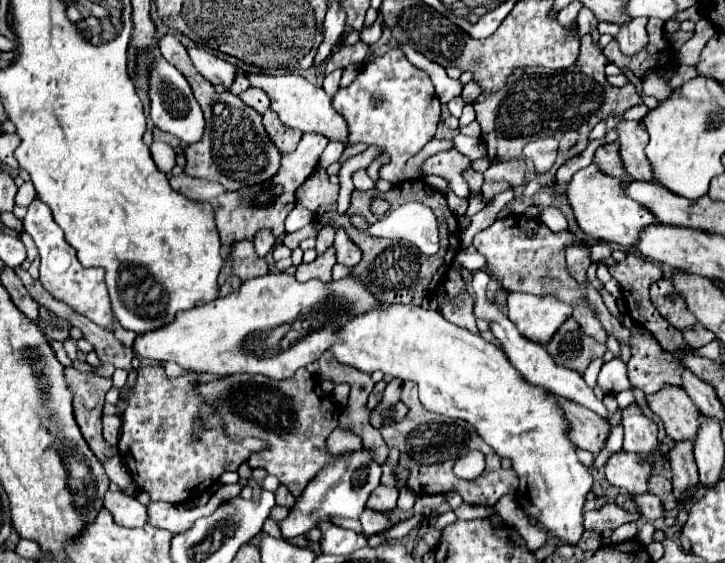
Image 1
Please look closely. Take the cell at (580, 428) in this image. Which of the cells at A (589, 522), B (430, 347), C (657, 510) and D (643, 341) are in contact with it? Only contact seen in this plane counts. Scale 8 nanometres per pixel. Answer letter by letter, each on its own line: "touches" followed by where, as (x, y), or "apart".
A: apart
B: touches (569, 422)
C: apart
D: apart

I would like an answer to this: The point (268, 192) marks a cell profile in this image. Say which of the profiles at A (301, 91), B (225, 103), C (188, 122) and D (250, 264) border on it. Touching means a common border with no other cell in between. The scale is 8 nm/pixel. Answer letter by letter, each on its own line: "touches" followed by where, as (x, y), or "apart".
A: touches (319, 133)
B: touches (235, 190)
C: apart
D: touches (240, 240)

